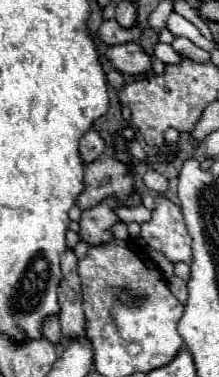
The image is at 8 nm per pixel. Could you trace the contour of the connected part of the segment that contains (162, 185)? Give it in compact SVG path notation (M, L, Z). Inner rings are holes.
M149 169L149 171L145 173L143 181L145 181L145 185L147 185L149 189L153 189L153 191L157 191L157 193L165 193L165 191L167 191L167 179L165 179L161 173L153 171L153 169Z

